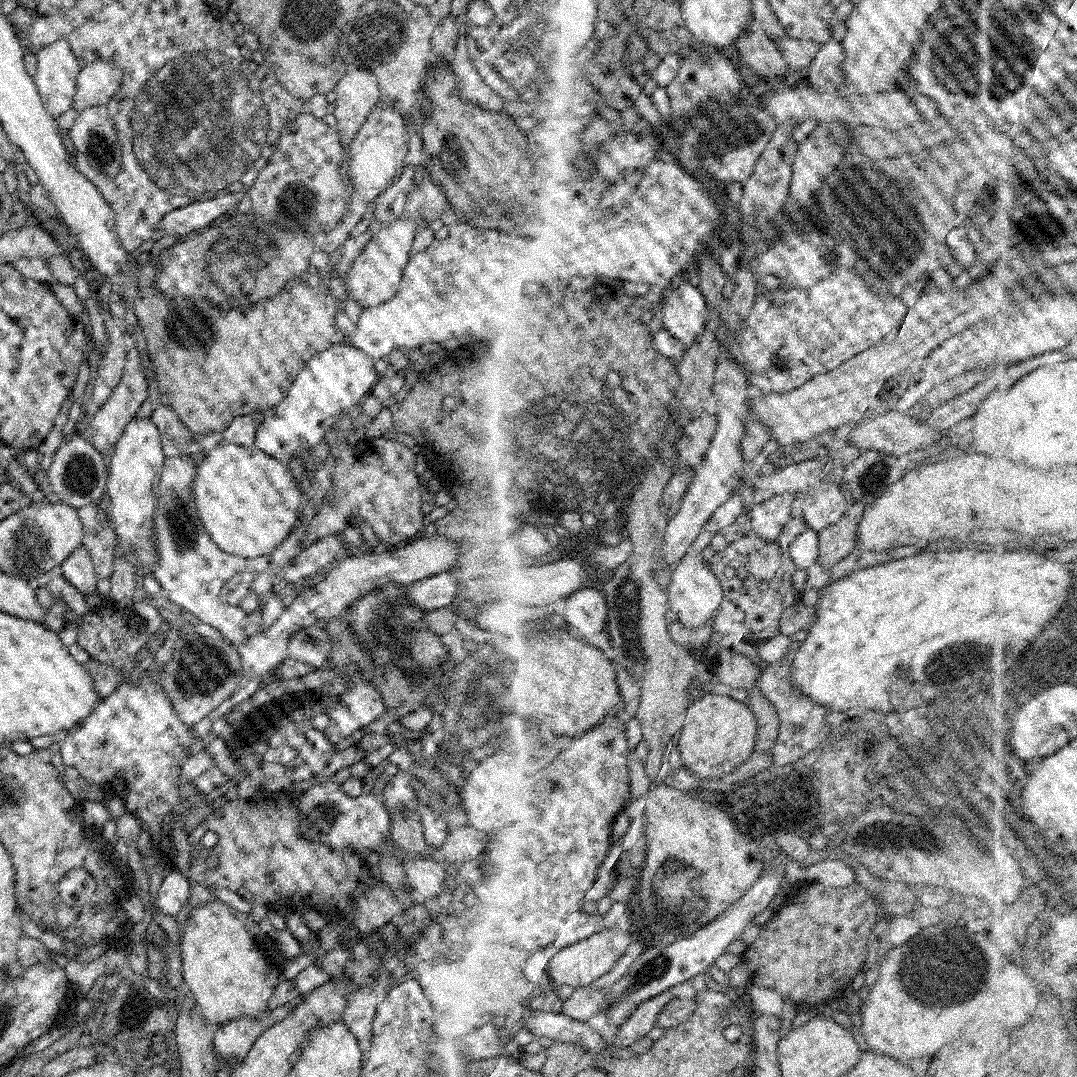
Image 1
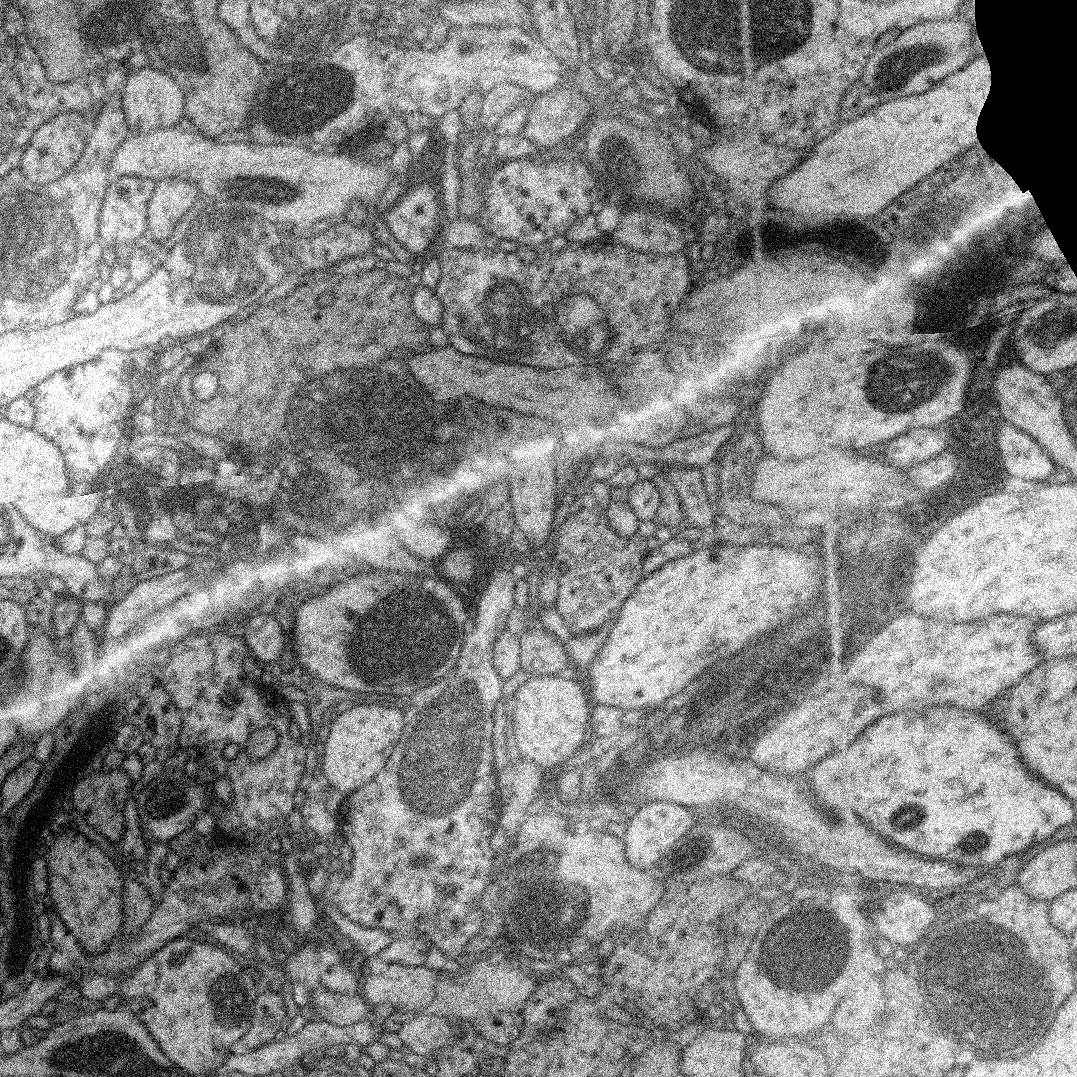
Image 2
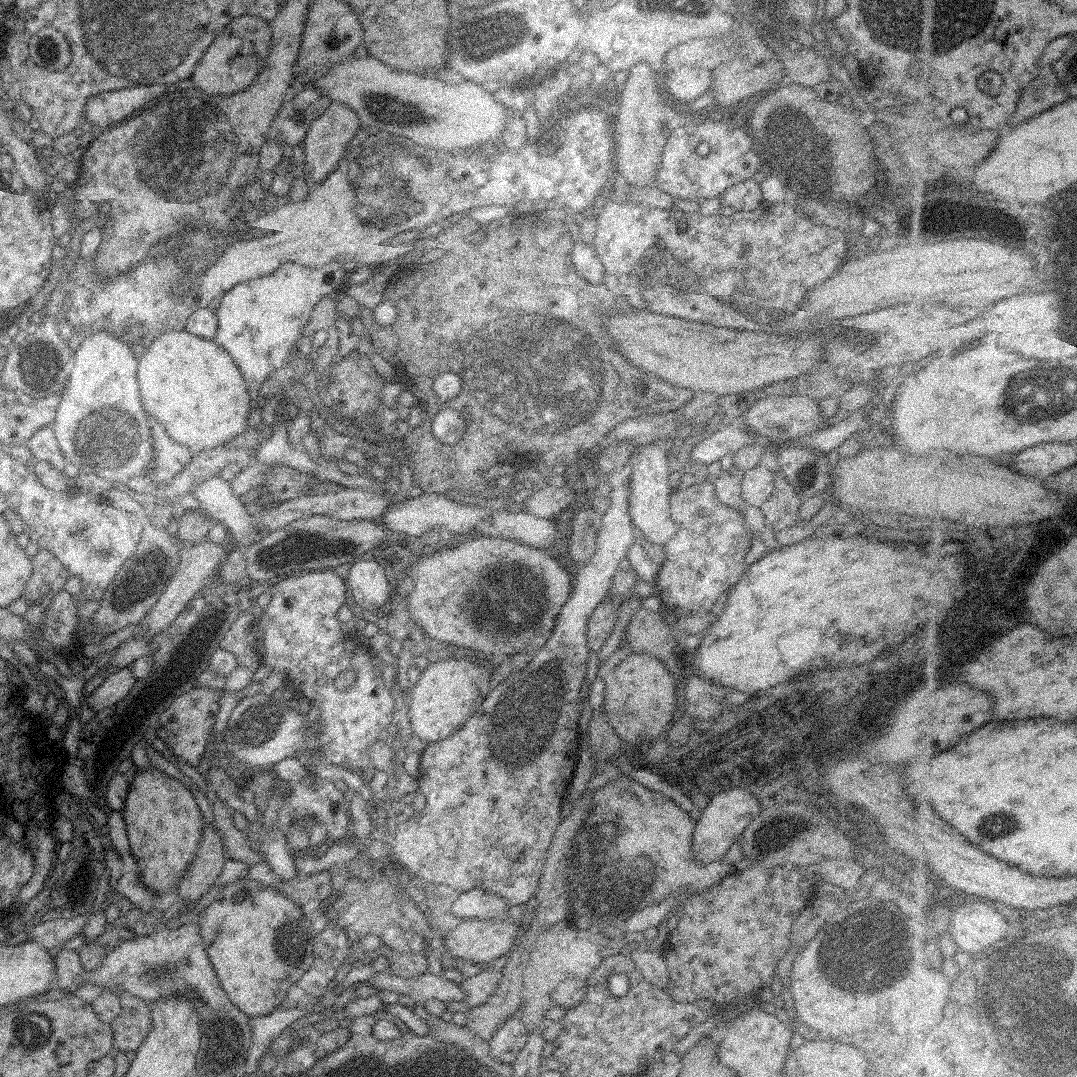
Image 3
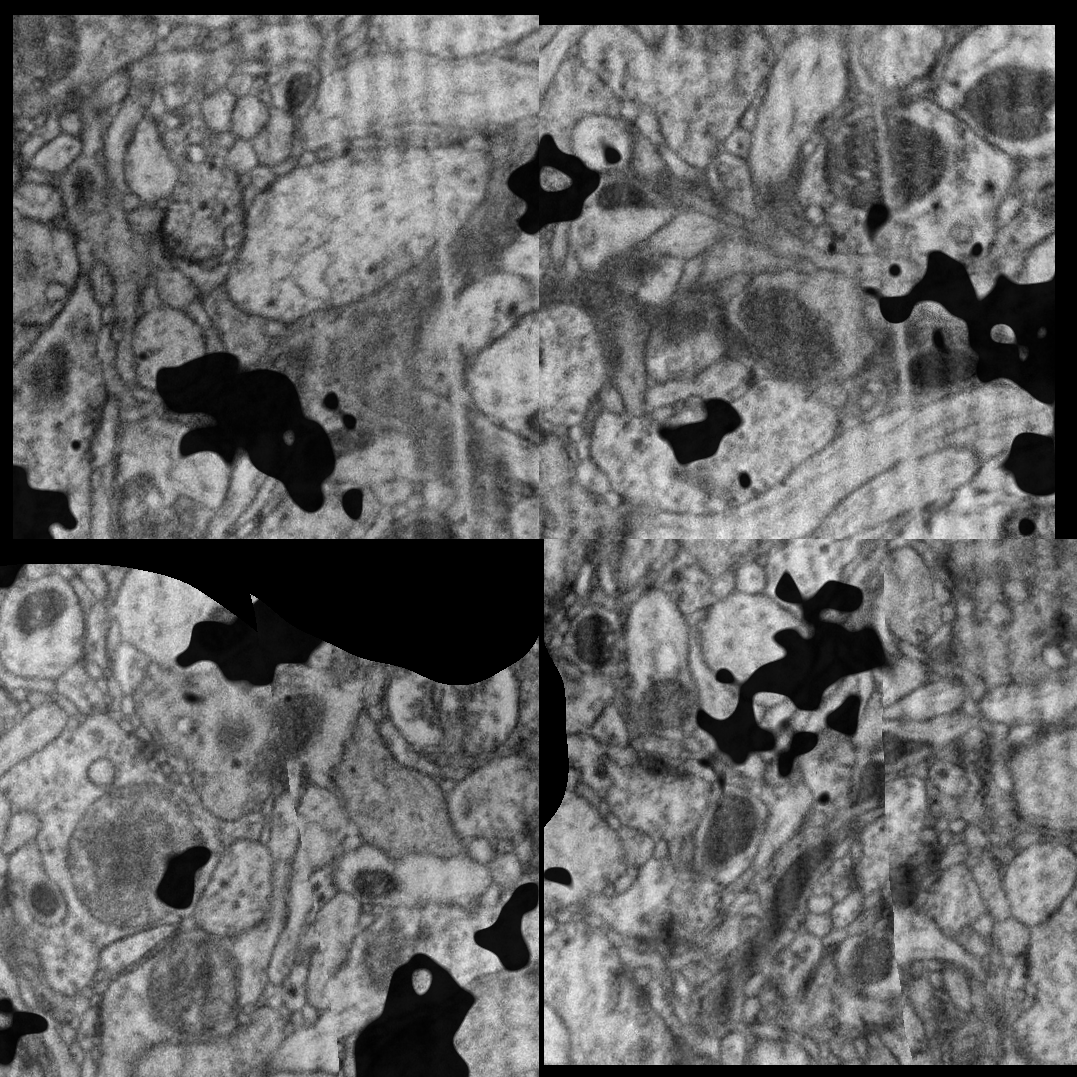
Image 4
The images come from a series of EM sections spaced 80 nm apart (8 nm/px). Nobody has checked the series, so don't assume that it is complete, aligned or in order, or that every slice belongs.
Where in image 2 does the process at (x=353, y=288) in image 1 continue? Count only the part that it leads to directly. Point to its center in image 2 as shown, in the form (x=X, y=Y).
(x=170, y=199)

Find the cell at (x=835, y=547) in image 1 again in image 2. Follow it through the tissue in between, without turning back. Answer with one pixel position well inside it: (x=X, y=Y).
(x=671, y=514)

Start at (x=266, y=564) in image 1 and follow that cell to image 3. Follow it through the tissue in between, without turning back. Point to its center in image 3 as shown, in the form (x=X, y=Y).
(x=169, y=458)

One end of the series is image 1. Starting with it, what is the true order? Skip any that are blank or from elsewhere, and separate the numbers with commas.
1, 4, 3, 2

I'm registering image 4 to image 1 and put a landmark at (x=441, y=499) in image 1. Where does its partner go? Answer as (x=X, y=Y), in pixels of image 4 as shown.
(x=956, y=595)

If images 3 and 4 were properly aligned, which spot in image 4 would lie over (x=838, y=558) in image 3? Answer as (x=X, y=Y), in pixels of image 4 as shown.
(x=338, y=179)

